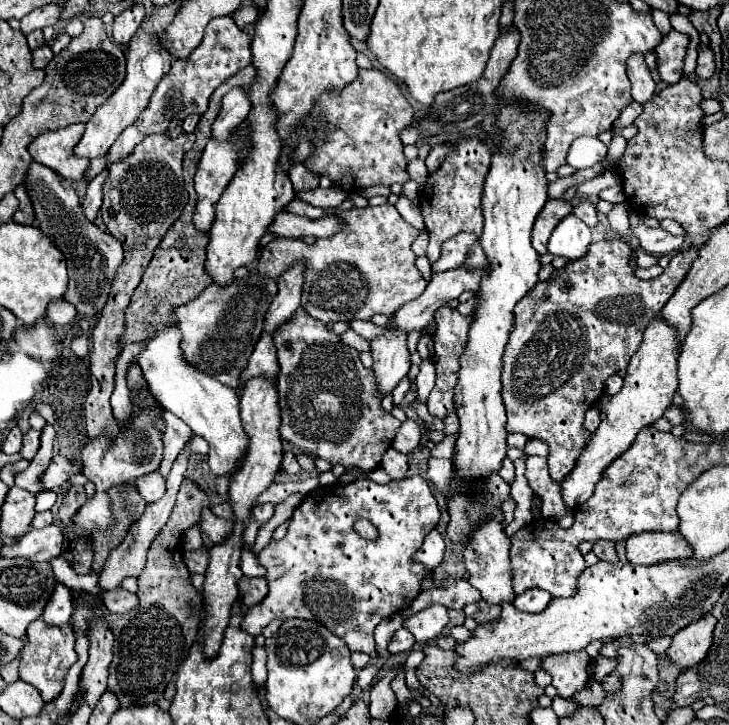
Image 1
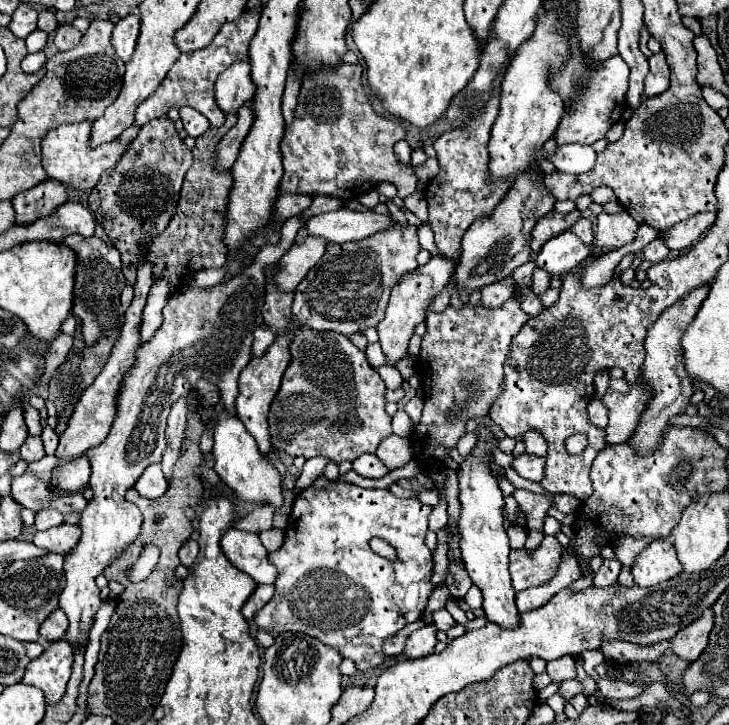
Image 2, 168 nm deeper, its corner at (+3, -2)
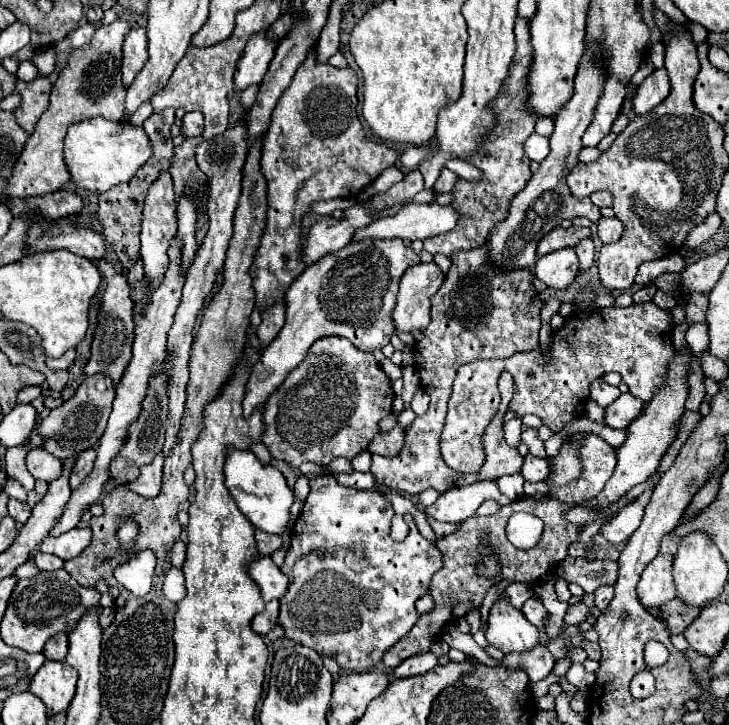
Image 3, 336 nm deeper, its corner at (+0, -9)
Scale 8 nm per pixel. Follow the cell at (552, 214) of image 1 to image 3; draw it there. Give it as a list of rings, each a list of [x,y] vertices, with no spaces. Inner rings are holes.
[[[557,226],[547,236],[543,236],[543,240],[537,246],[537,256],[545,256],[559,248],[573,248],[581,238],[587,238],[587,236],[591,236],[589,228],[577,228],[577,226],[561,228],[561,226]]]

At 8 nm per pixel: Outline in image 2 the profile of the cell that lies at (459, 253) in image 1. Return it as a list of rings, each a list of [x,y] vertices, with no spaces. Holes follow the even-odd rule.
[[[432,257],[426,265],[418,265],[414,271],[402,275],[402,279],[396,283],[388,307],[386,307],[386,315],[378,325],[378,335],[380,335],[380,345],[388,357],[386,365],[396,365],[398,359],[406,357],[406,349],[408,349],[408,341],[414,335],[414,329],[418,323],[422,323],[426,319],[426,309],[432,303],[432,299],[446,287],[452,271],[456,267],[456,261],[448,259],[448,257]]]

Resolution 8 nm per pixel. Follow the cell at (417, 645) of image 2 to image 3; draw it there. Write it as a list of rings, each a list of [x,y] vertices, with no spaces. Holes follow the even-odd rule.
[[[423,652],[415,654],[407,660],[403,660],[395,670],[395,678],[407,678],[407,676],[417,676],[417,674],[427,674],[437,666],[437,656],[433,652]]]

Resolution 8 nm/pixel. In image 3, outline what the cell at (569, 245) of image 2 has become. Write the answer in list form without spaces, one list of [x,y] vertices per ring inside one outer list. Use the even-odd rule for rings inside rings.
[[[561,248],[545,254],[535,264],[535,276],[553,290],[563,290],[579,274],[579,258],[573,248]]]

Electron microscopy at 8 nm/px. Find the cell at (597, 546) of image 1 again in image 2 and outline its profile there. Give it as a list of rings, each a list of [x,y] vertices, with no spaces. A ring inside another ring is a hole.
[[[604,559],[600,571],[594,573],[594,587],[606,587],[606,585],[614,585],[618,575],[620,575],[620,569],[622,569],[622,563],[618,559]]]

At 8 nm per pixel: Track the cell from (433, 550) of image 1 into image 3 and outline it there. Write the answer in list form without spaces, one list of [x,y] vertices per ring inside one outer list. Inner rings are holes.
[[[483,480],[477,484],[447,490],[437,498],[433,506],[425,508],[425,514],[439,522],[463,522],[465,518],[473,516],[475,510],[489,498],[499,502],[501,506],[511,502],[499,492],[495,480]]]

